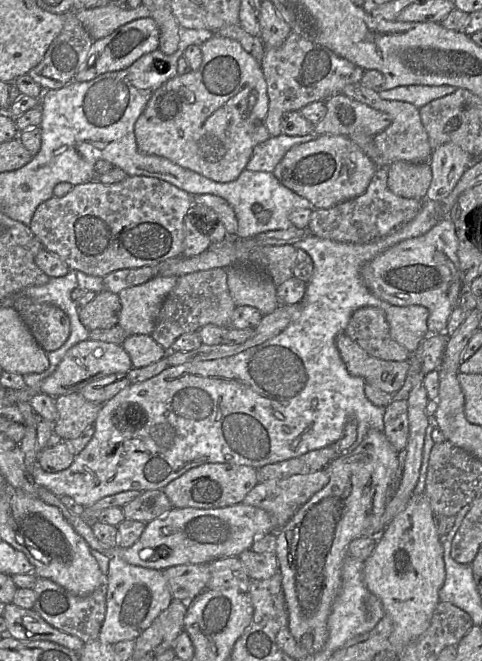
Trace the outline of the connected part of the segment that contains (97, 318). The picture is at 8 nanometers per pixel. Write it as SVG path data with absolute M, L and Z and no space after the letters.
M102 291L79 309L79 320L89 331L118 325L121 302L118 294Z

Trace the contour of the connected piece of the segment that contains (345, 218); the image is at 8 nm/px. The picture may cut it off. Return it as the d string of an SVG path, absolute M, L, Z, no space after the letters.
M377 168L363 194L330 208L313 209L307 226L310 233L336 242L366 244L387 236L412 220L419 213L423 199L405 198L393 193L387 185L387 168Z

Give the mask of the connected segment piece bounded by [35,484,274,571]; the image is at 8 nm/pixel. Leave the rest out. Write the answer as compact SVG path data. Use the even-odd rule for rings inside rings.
M36 484L35 492L45 503L55 506L61 511L64 518L87 542L90 549L104 553L110 558L118 556L129 564L159 571L178 565L209 564L225 557L238 557L243 551L251 549L258 537L274 531L273 522L265 510L244 503L214 509L173 507L165 515L146 523L140 538L131 547L108 548L95 537L91 529L91 522L82 516L71 513L60 502L59 496Z

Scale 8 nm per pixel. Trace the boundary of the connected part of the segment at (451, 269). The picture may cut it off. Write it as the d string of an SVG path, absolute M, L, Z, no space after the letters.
M445 217L425 234L403 240L364 264L361 276L369 291L381 300L397 306L426 307L429 311L428 333L439 335L445 332L461 293L457 249L455 225Z

